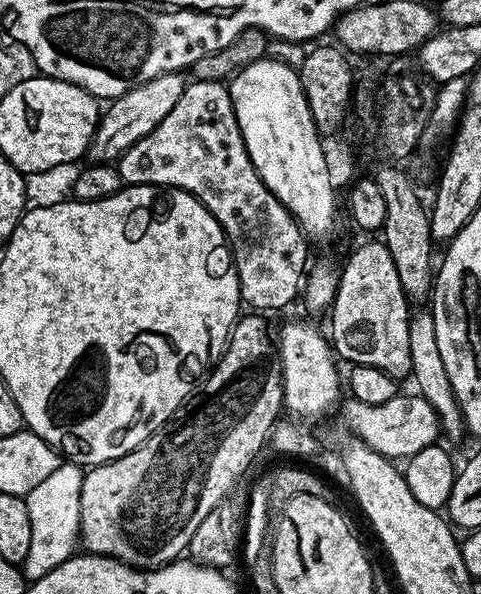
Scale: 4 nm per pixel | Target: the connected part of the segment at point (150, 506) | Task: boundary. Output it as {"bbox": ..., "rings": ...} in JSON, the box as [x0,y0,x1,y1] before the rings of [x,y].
{"bbox":[79,312,283,570],"rings":[[[249,312],[238,317],[233,331],[229,334],[229,344],[220,360],[217,361],[217,365],[209,371],[196,393],[185,399],[184,404],[165,421],[165,425],[161,429],[154,432],[150,438],[136,446],[131,452],[85,470],[83,490],[79,492],[79,524],[81,525],[79,542],[88,553],[98,554],[104,558],[113,558],[116,562],[121,562],[125,566],[136,566],[139,570],[156,570],[159,566],[165,566],[168,562],[180,559],[188,551],[191,536],[195,536],[195,528],[199,528],[203,516],[207,516],[207,512],[211,512],[211,508],[215,508],[215,504],[219,504],[219,500],[223,500],[225,495],[236,487],[233,485],[244,476],[245,469],[256,460],[257,453],[267,446],[271,438],[271,431],[279,421],[277,413],[282,413],[283,410],[283,391],[281,367],[275,357],[275,346],[271,341],[271,334],[265,331],[265,322],[261,318],[264,317],[257,312]]]}

